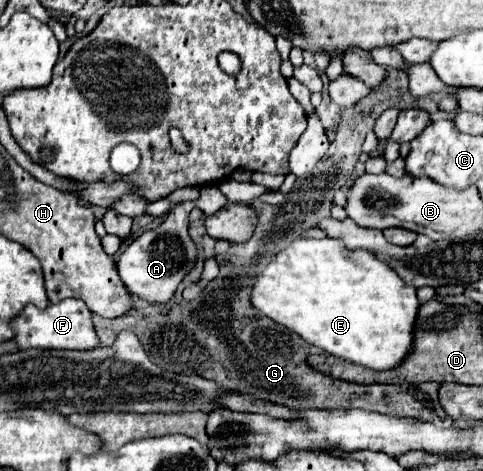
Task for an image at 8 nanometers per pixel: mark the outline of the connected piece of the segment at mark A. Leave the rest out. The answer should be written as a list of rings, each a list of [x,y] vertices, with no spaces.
[[[168,212],[168,218],[160,224],[160,228],[154,232],[144,232],[124,250],[118,260],[118,274],[128,292],[136,294],[138,298],[146,302],[168,302],[174,296],[176,286],[194,266],[196,258],[198,248],[188,236],[188,222],[180,216],[174,218],[174,214]]]

